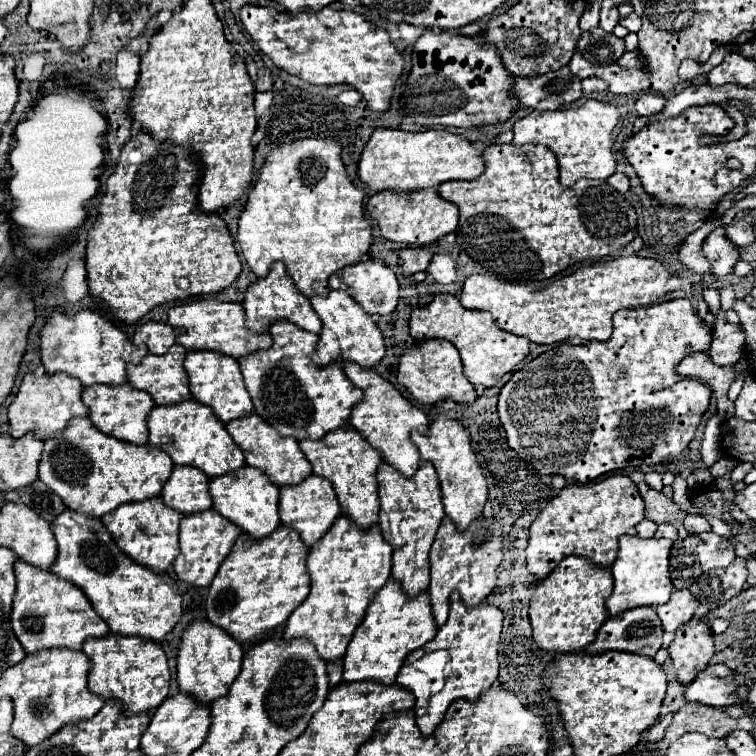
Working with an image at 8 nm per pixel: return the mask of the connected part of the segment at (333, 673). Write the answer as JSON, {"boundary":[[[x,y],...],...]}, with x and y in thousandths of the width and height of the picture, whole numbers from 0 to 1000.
{"boundary":[[[452,873],[442,876],[442,878],[434,878],[434,902],[437,902],[437,910],[444,910],[450,902],[452,902]]]}

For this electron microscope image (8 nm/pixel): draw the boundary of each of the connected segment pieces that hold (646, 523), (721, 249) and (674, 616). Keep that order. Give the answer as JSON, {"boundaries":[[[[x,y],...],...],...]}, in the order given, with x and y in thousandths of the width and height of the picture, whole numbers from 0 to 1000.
{"boundaries":[[[[849,688],[844,696],[841,696],[841,704],[844,704],[844,709],[847,712],[862,712],[865,709],[865,704],[868,704],[868,698],[870,698],[870,693],[868,690],[862,690],[862,688]]],[[[955,299],[934,312],[934,317],[929,320],[929,333],[939,344],[942,349],[939,360],[947,368],[966,362],[968,352],[976,347],[976,328],[960,317]]],[[[910,778],[892,780],[881,799],[868,802],[878,836],[894,836],[902,825],[907,825],[921,812],[923,802],[926,796],[913,786]]]]}

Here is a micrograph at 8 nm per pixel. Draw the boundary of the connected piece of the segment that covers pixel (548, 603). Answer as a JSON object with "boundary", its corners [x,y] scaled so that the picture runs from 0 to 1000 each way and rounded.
{"boundary":[[[751,735],[743,741],[741,749],[733,751],[730,759],[725,759],[706,780],[706,788],[701,794],[701,825],[706,833],[706,847],[714,857],[725,862],[765,862],[775,857],[786,844],[791,831],[802,823],[804,807],[799,804],[799,794],[810,786],[810,757],[807,751],[794,751],[783,746],[783,741]]]}

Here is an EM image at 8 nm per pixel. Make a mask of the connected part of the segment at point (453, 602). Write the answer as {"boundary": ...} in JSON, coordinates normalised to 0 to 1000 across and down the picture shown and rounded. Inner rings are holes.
{"boundary":[[[598,783],[595,791],[595,815],[593,823],[579,833],[577,844],[571,849],[566,849],[561,857],[545,862],[536,872],[525,896],[524,902],[542,913],[550,921],[550,934],[548,934],[548,950],[550,958],[558,968],[558,974],[569,974],[577,960],[585,955],[590,937],[595,934],[595,929],[614,923],[619,929],[630,929],[635,923],[638,915],[643,915],[653,899],[659,897],[659,849],[661,849],[661,836],[664,836],[664,810],[659,807],[659,802],[653,799],[635,799],[627,804],[616,804],[606,788],[606,783]],[[579,857],[590,857],[595,862],[595,876],[587,884],[587,907],[585,913],[566,918],[566,899],[558,905],[558,910],[553,910],[553,905],[548,905],[542,899],[542,878],[553,870],[558,870],[566,860],[579,860]]]}

